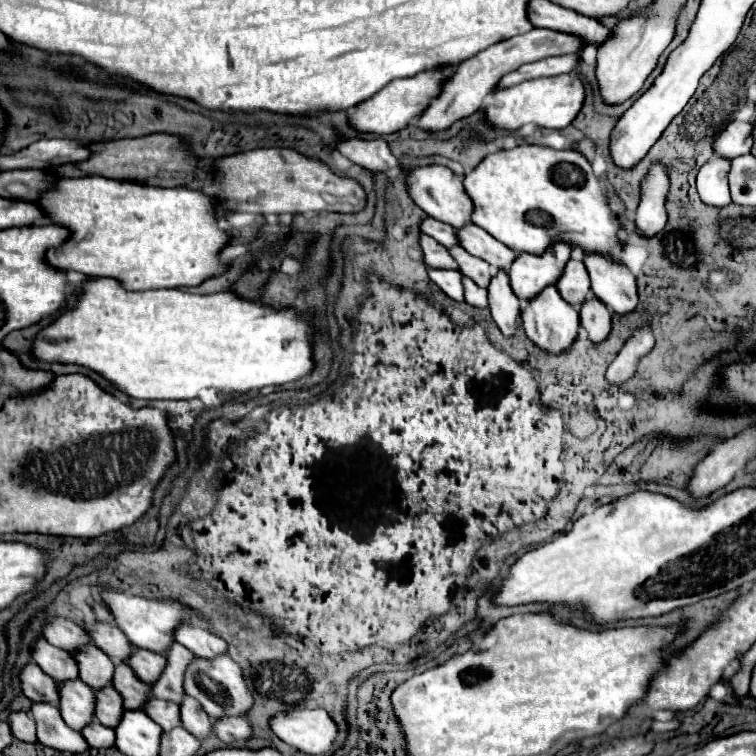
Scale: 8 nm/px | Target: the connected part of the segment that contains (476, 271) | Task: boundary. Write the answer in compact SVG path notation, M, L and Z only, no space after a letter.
M452 248L450 254L454 256L454 260L460 264L460 272L468 278L472 278L478 286L482 288L488 288L492 276L494 276L494 270L490 268L488 262L468 254L464 248Z

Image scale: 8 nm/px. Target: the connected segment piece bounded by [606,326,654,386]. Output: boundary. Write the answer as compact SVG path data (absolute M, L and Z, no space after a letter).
M642 326L640 330L636 330L632 338L624 344L620 354L614 358L614 362L608 366L606 370L608 382L614 386L622 386L624 382L628 382L636 374L642 356L646 356L652 350L652 346L654 336L650 332L650 326Z

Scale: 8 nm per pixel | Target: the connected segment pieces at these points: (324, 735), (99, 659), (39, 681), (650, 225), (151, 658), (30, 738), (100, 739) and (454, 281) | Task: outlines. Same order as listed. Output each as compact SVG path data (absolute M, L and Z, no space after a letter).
M288 710L272 720L280 740L306 754L326 754L338 736L338 726L324 710Z
M90 644L80 656L76 656L80 664L80 680L84 680L90 688L100 690L104 686L112 686L114 682L114 664L112 660L100 652L94 644Z
M30 662L22 674L22 688L24 694L34 700L34 702L48 702L52 706L58 706L60 702L60 690L58 690L58 682L52 680L46 672L40 670L40 666L36 666L34 662Z
M654 162L640 182L640 206L636 210L636 228L646 236L656 236L664 230L668 220L666 198L670 190L668 166L664 162Z
M136 648L136 652L132 652L132 660L128 660L128 664L134 668L134 672L136 672L136 676L140 676L140 680L154 684L166 668L166 658L156 652L144 652L144 650Z
M14 712L10 716L12 734L22 742L36 742L36 722L26 712Z
M94 720L92 724L88 724L82 730L82 736L88 740L90 748L112 748L114 746L114 740L116 740L112 728L100 724L98 720Z
M430 270L428 274L430 280L436 282L444 294L448 294L456 302L464 302L464 284L458 270Z

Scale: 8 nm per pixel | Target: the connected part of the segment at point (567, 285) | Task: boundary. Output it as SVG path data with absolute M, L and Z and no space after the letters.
M570 258L556 288L568 304L572 304L574 308L580 308L592 296L584 262L578 258Z

